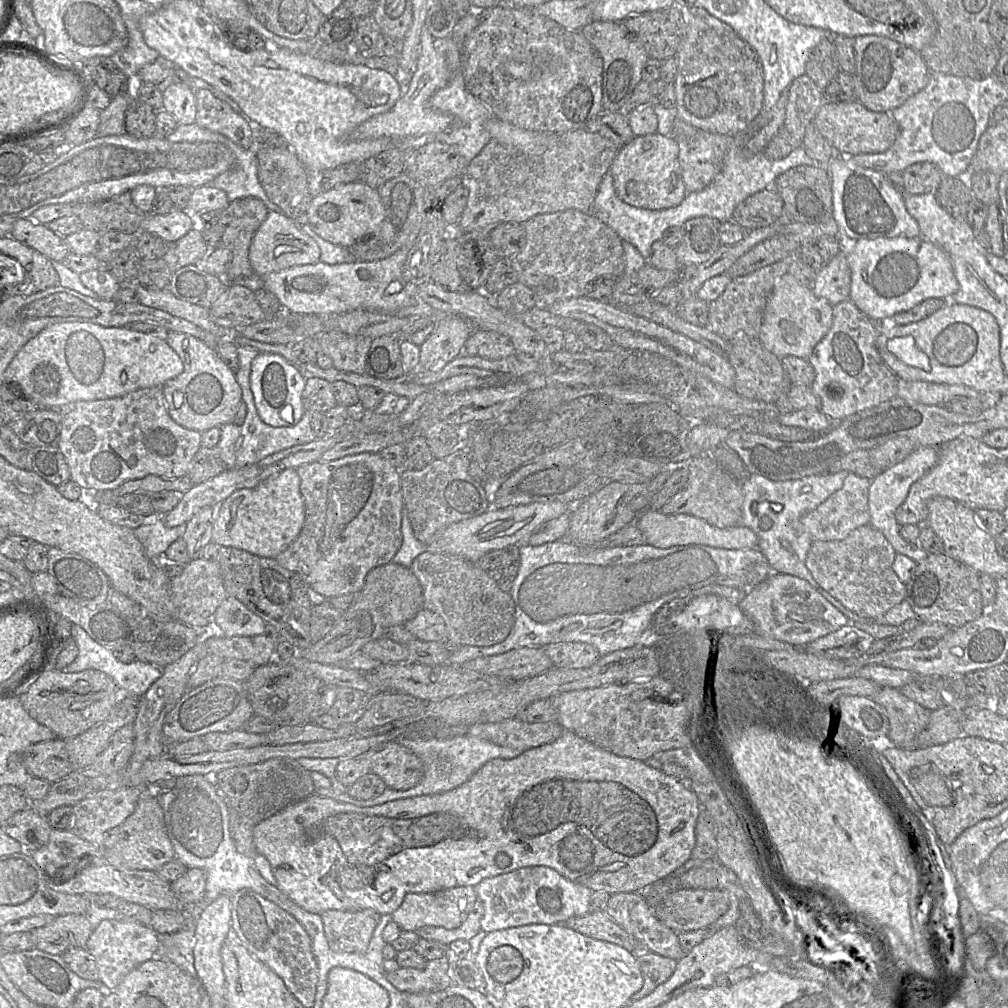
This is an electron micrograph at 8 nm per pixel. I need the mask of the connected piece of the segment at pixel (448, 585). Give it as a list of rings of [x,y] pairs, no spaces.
[[[427,550],[409,567],[418,579],[424,596],[424,608],[442,617],[446,627],[445,641],[458,646],[492,646],[504,641],[515,623],[515,604],[510,593],[500,589],[488,571],[462,557]]]

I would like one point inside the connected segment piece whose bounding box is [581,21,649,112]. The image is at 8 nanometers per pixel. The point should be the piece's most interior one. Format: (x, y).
(623, 53)

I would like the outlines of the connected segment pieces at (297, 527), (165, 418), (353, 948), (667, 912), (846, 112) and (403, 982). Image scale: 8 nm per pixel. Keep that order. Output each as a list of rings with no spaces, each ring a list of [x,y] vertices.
[[[294,468],[285,469],[251,488],[233,492],[216,509],[211,541],[264,558],[275,558],[299,535],[305,521],[300,478]]]
[[[161,387],[139,389],[116,398],[72,402],[61,406],[59,413],[61,434],[58,448],[69,466],[70,480],[86,493],[113,490],[126,481],[147,475],[186,476],[194,455],[201,448],[202,433],[186,429],[170,417]]]
[[[373,909],[325,911],[321,917],[329,947],[335,952],[365,952],[381,916]]]
[[[677,888],[653,907],[656,917],[677,933],[712,926],[729,908],[728,896],[719,889]]]
[[[858,100],[845,103],[824,101],[813,122],[836,153],[846,157],[862,153],[882,153],[893,145],[899,134],[892,112],[870,111]]]
[[[450,955],[429,960],[423,968],[400,967],[387,972],[387,979],[400,991],[423,993],[442,991],[453,985]]]

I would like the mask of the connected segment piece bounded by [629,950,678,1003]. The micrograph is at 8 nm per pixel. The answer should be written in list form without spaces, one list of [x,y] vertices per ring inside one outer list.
[[[643,950],[637,956],[637,961],[644,979],[644,985],[641,990],[635,993],[629,1003],[638,1001],[651,994],[657,986],[665,983],[674,973],[678,961],[653,953],[649,950]]]

